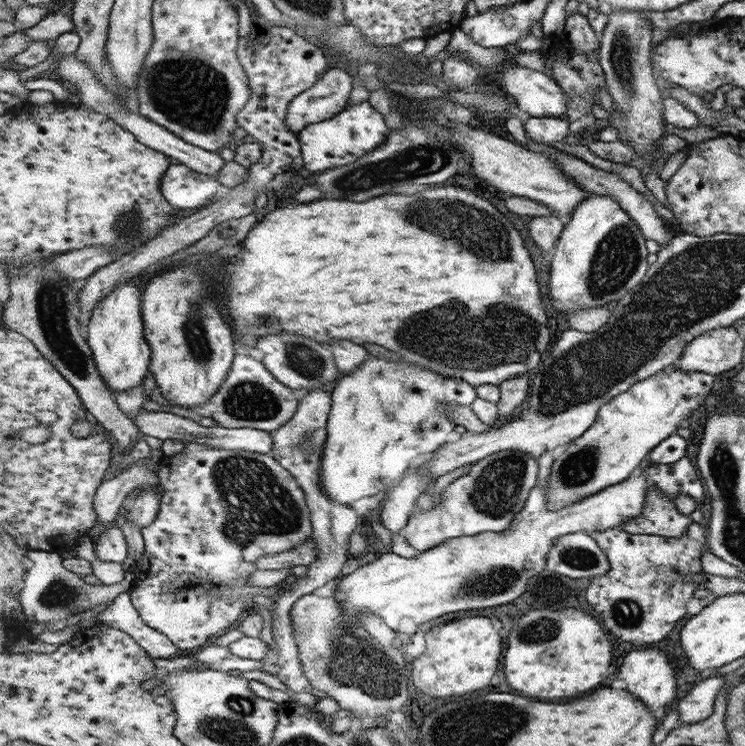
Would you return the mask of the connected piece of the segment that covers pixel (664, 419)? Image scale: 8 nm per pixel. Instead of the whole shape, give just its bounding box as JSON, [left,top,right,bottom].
[547,369,715,509]

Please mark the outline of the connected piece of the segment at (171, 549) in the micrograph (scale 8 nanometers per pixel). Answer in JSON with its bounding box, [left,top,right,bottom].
[131,443,312,651]

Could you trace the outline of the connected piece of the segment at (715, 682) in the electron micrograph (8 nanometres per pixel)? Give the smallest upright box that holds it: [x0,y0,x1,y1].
[678,676,726,724]

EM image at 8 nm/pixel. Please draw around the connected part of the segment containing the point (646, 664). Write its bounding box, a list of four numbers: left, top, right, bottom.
[620,650,676,710]

